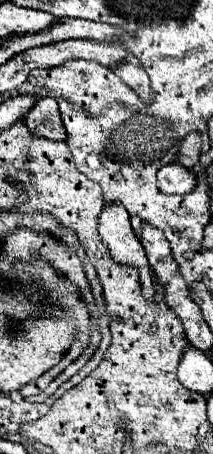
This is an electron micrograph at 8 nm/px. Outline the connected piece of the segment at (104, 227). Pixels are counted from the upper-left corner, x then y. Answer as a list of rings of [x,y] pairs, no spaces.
[[[121,204],[103,208],[99,218],[99,234],[105,246],[109,248],[113,260],[117,260],[117,264],[133,264],[133,268],[137,268],[141,280],[141,294],[145,296],[147,304],[153,304],[155,288],[151,268],[147,264],[147,256],[145,250],[141,248],[139,238],[133,234],[129,214]]]

